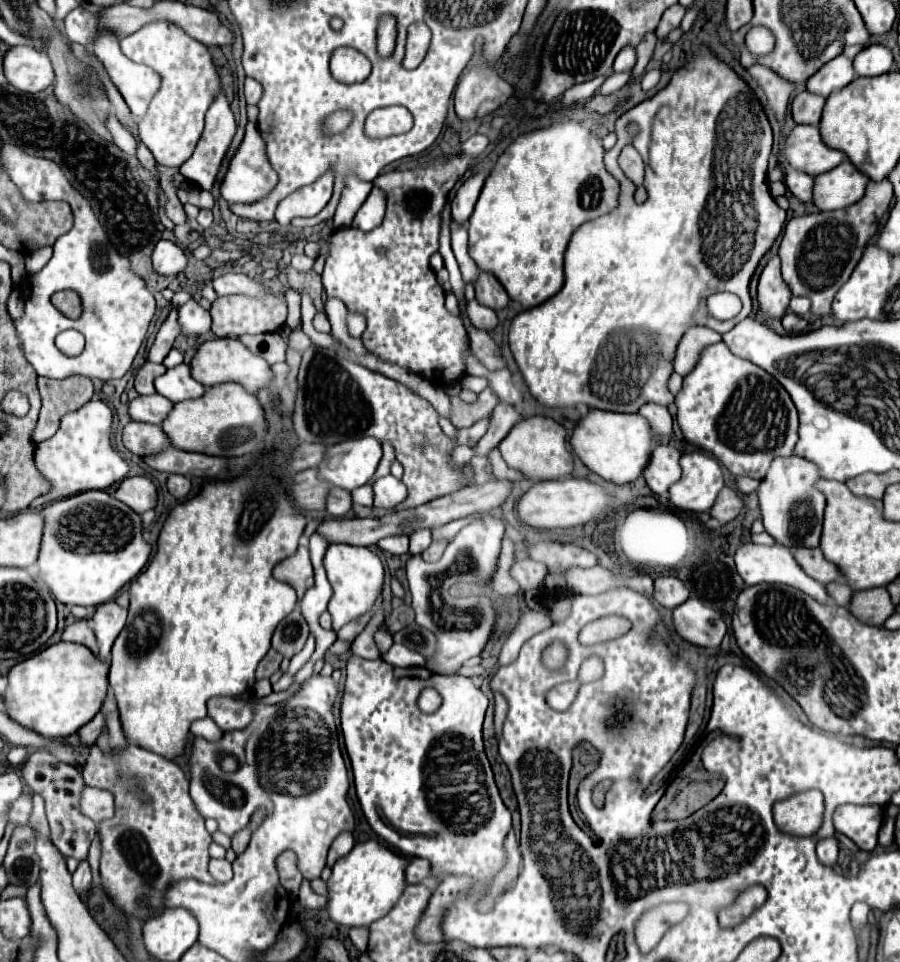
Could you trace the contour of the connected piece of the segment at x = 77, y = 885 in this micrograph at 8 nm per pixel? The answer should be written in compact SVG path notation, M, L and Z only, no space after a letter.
M83 860L73 872L73 888L81 892L81 890L89 890L89 886L91 886L91 868L89 868L89 862Z

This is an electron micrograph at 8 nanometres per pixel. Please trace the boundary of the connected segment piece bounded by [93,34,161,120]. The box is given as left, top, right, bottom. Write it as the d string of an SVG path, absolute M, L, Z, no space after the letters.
M103 34L93 44L95 56L105 66L111 82L117 86L121 96L125 98L131 114L141 120L147 112L147 106L155 92L161 86L161 78L155 70L143 64L131 62L125 54L121 54L119 40L113 34Z

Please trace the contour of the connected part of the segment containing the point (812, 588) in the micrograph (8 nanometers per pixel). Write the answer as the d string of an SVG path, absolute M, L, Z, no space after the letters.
M747 542L747 544L739 544L739 548L735 550L735 568L739 572L739 576L743 578L743 582L747 586L753 586L753 584L761 584L761 582L775 582L775 584L789 584L789 586L795 586L807 594L811 594L815 600L819 602L829 602L829 594L825 590L825 586L817 580L813 580L811 576L807 576L801 566L795 562L795 558L791 556L791 552L783 546L761 546L761 544L753 544L753 542Z

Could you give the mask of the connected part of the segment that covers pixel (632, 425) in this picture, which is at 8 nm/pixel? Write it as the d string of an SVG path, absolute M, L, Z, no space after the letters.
M589 410L589 414L575 424L569 442L579 460L603 480L613 484L629 484L641 476L649 462L653 450L653 432L647 420L639 414Z

